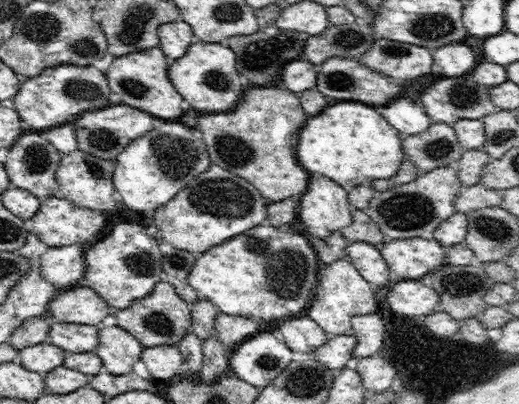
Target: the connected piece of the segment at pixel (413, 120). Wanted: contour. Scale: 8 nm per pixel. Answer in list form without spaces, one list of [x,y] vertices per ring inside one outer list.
[[[399,97],[387,103],[385,118],[389,120],[391,126],[397,128],[401,140],[425,132],[431,125],[424,107],[421,108],[413,102],[408,102],[407,99]]]

